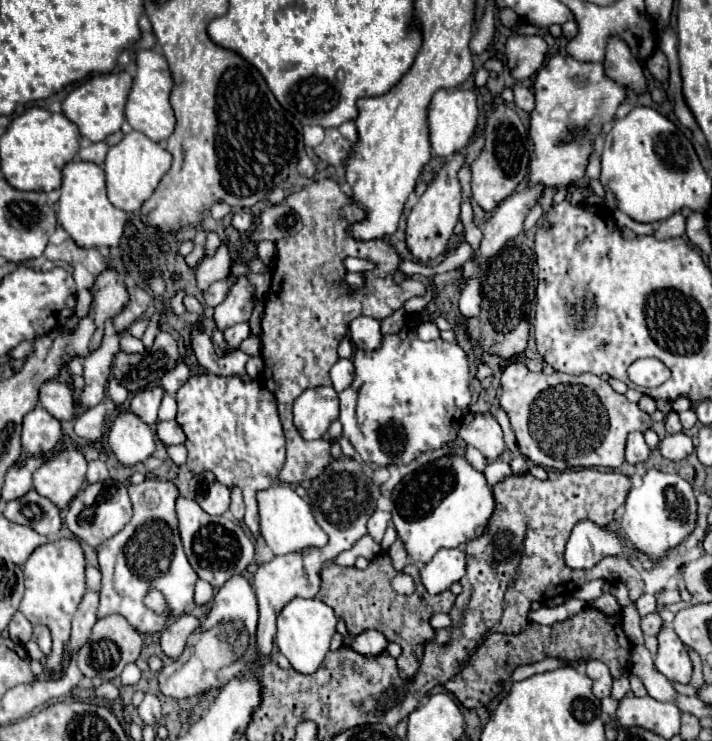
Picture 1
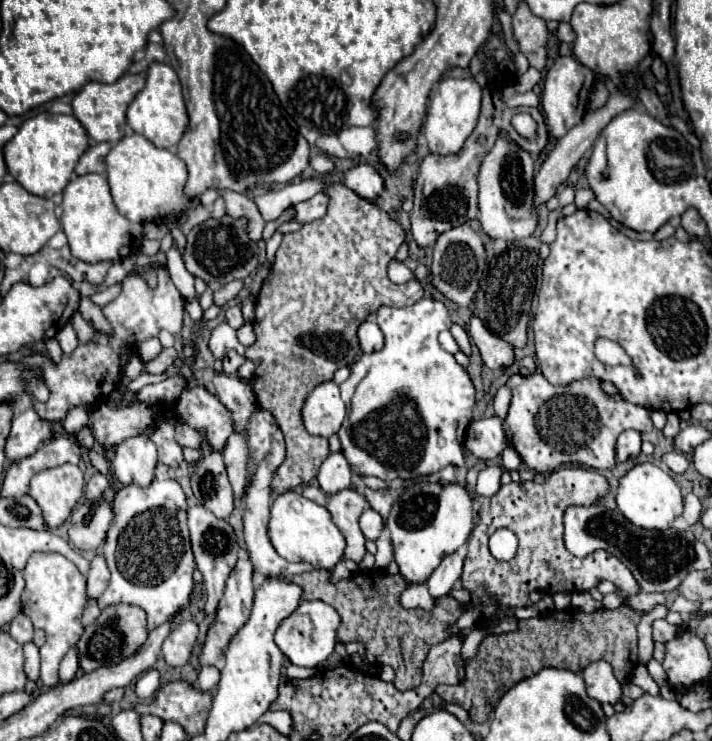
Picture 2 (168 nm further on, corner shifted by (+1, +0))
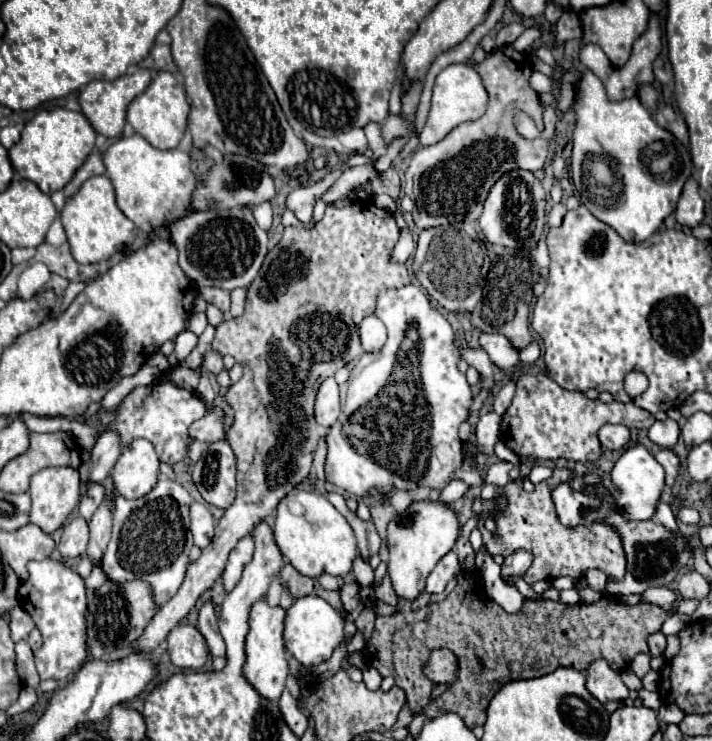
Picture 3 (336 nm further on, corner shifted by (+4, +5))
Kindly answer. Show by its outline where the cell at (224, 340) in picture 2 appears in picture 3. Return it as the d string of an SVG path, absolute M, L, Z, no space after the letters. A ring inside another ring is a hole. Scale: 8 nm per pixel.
M210 349L206 355L204 355L204 365L210 373L218 373L224 365L222 365L222 355L216 351L216 349Z

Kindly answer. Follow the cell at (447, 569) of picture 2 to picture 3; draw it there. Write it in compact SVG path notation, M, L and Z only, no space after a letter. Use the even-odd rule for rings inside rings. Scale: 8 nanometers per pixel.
M454 551L446 553L446 555L438 561L438 565L434 567L434 571L428 575L426 591L428 591L428 593L442 593L442 591L446 589L448 581L456 575L458 569L460 569L460 567L458 567L458 557L456 557L456 553L454 553Z

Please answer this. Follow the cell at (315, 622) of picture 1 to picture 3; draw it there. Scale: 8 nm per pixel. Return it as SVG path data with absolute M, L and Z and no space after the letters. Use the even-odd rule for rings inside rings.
M318 595L300 597L288 609L284 621L284 645L304 667L316 667L322 661L328 661L332 651L338 647L342 639L344 639L344 617L322 597Z

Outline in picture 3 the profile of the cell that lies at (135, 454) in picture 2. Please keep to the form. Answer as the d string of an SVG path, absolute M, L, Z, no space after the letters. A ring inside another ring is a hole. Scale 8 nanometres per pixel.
M136 439L122 449L120 459L112 469L114 487L126 499L144 497L154 489L158 479L158 455L150 441Z

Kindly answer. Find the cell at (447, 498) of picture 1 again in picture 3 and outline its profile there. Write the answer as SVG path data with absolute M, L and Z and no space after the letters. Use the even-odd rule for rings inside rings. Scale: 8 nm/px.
M414 501L404 517L396 515L388 523L388 575L392 579L398 597L414 601L420 591L424 591L426 577L436 567L436 563L454 547L460 535L460 523L456 511L442 501Z

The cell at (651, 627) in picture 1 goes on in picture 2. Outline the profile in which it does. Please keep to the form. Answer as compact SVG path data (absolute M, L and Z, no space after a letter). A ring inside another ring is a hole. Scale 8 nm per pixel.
M655 620L653 622L653 640L655 642L663 642L665 644L665 642L673 640L677 636L677 632L679 632L679 628L669 624L667 620Z

